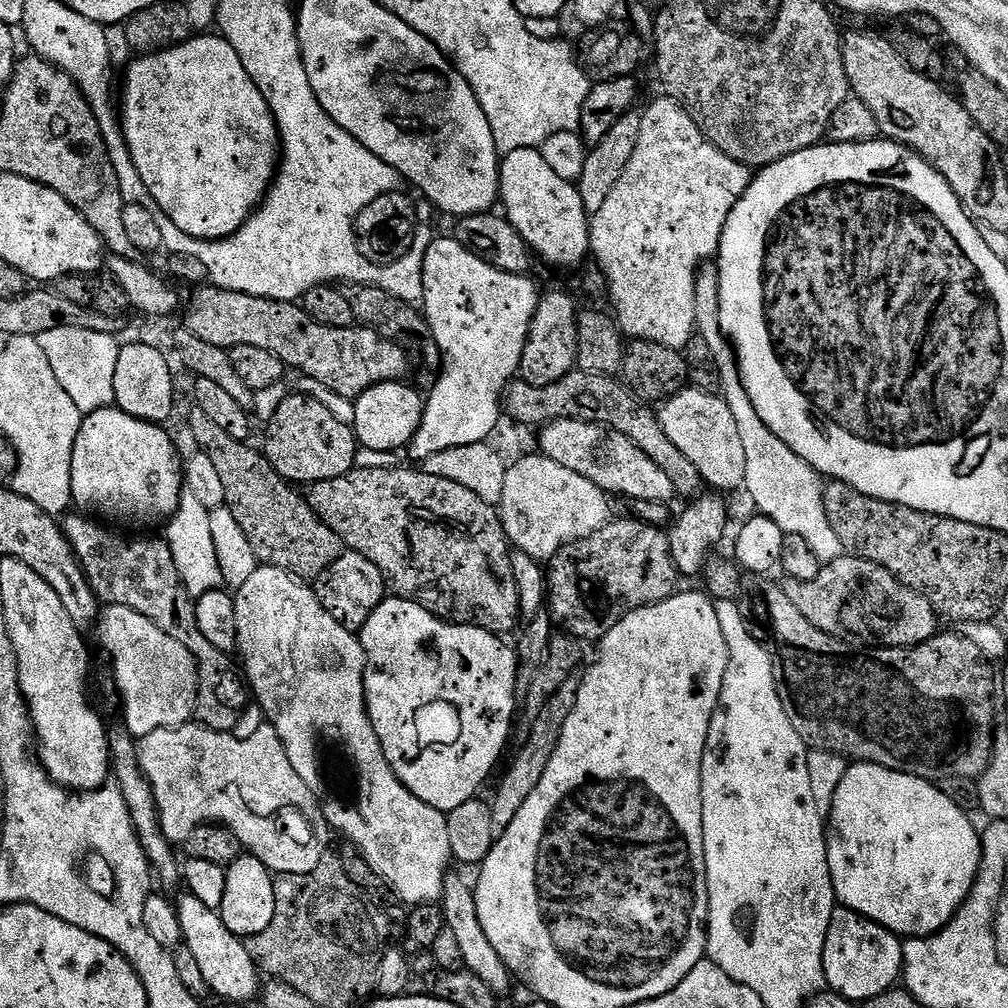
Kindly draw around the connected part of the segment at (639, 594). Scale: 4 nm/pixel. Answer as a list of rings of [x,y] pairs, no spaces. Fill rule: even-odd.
[[[635,518],[627,519],[613,519],[606,526],[602,526],[602,530],[590,534],[585,540],[576,540],[573,544],[564,545],[558,550],[558,554],[552,556],[546,568],[546,608],[553,625],[561,633],[574,636],[581,642],[599,642],[610,629],[618,626],[618,622],[622,622],[622,618],[626,618],[634,610],[644,608],[647,604],[673,599],[677,591],[678,573],[674,566],[674,558],[670,554],[667,531],[664,528],[655,528],[652,524],[643,524]]]

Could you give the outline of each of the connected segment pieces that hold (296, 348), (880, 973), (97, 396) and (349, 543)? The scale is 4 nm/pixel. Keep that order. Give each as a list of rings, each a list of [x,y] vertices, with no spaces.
[[[200,286],[192,297],[187,297],[188,313],[182,320],[183,327],[190,334],[198,334],[202,342],[210,342],[210,346],[230,350],[234,346],[258,346],[262,350],[270,350],[283,362],[285,369],[297,368],[297,373],[306,375],[316,383],[326,386],[334,394],[343,396],[345,401],[355,401],[367,388],[375,384],[386,384],[399,381],[408,372],[409,353],[392,340],[382,338],[372,328],[353,326],[351,328],[331,328],[322,326],[306,314],[299,303],[291,300],[271,300],[258,298],[241,292],[231,292],[215,286]]]
[[[837,906],[830,918],[830,930],[826,930],[824,947],[824,978],[831,991],[853,1003],[863,1003],[891,991],[903,973],[903,964],[901,937],[854,910]]]
[[[63,328],[46,330],[46,334],[38,339],[42,354],[46,354],[46,362],[50,362],[50,370],[54,370],[54,378],[62,382],[62,390],[70,394],[70,399],[74,401],[74,406],[78,406],[81,414],[97,412],[115,405],[114,369],[118,366],[118,354],[121,350],[121,345],[116,344],[116,336],[94,330]]]
[[[357,466],[342,474],[342,478],[307,485],[306,499],[318,518],[338,534],[345,549],[370,558],[382,570],[387,591],[393,597],[414,602],[450,624],[469,624],[497,634],[517,631],[522,617],[514,570],[510,570],[512,552],[508,535],[504,533],[499,511],[482,502],[478,494],[466,490],[466,486],[434,478],[434,474],[426,474],[419,467]]]

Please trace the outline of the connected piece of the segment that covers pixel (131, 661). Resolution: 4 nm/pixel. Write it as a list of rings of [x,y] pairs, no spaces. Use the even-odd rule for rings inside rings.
[[[113,604],[99,613],[100,644],[112,659],[116,688],[124,703],[123,727],[133,738],[154,734],[154,730],[178,728],[189,723],[196,711],[196,695],[200,689],[200,666],[170,634],[162,634],[150,618],[142,618],[126,606]]]

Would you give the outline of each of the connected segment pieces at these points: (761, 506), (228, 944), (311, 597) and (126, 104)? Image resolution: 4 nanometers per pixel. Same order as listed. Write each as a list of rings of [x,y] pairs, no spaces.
[[[704,262],[696,270],[694,278],[694,322],[695,335],[701,336],[710,350],[711,371],[716,372],[718,394],[730,406],[730,414],[734,414],[734,422],[738,426],[738,435],[742,437],[742,447],[746,450],[746,478],[744,488],[750,499],[756,503],[755,511],[759,515],[770,518],[784,531],[785,536],[798,534],[810,545],[810,550],[818,554],[821,562],[837,560],[845,555],[842,542],[838,542],[838,534],[830,526],[830,518],[826,518],[824,505],[824,484],[819,472],[814,471],[807,462],[798,458],[762,418],[758,418],[758,410],[754,410],[754,402],[750,402],[750,394],[746,394],[746,386],[740,377],[740,366],[736,362],[732,345],[722,330],[720,321],[720,265],[716,262]]]
[[[184,894],[181,900],[177,899],[175,906],[178,922],[182,922],[186,947],[190,950],[190,954],[194,954],[198,967],[206,978],[209,993],[213,997],[221,996],[232,1004],[244,1004],[255,996],[257,999],[262,992],[262,973],[256,967],[254,958],[250,958],[244,940],[226,930],[219,911],[209,908],[191,894]]]
[[[257,567],[256,572],[250,574],[246,586],[242,586],[235,593],[234,599],[236,601],[236,621],[238,622],[236,646],[238,656],[244,659],[244,668],[248,671],[246,680],[250,685],[251,695],[264,712],[267,723],[271,724],[273,730],[278,734],[278,738],[282,738],[282,746],[290,758],[290,766],[294,766],[298,778],[302,778],[302,782],[306,782],[306,786],[310,786],[310,790],[316,795],[316,800],[324,812],[329,829],[336,831],[337,828],[345,836],[343,838],[345,841],[355,844],[356,849],[364,855],[366,862],[372,867],[372,871],[378,873],[396,891],[396,897],[405,905],[437,903],[444,894],[444,879],[450,874],[448,864],[453,863],[448,818],[445,813],[434,810],[434,806],[426,806],[426,802],[422,802],[414,794],[410,794],[410,790],[406,790],[406,786],[394,774],[390,762],[386,762],[382,742],[378,742],[378,734],[374,734],[374,726],[368,717],[368,702],[364,698],[366,661],[357,633],[346,630],[346,626],[342,626],[342,622],[334,622],[334,618],[330,618],[330,614],[326,614],[322,602],[318,602],[315,591],[305,581],[291,576],[289,572],[284,572],[281,568]]]
[[[196,34],[187,40],[183,40],[181,44],[176,44],[173,48],[166,48],[151,54],[141,55],[128,68],[128,77],[124,80],[124,96],[122,92],[122,103],[119,105],[120,127],[124,129],[124,137],[126,138],[126,146],[130,150],[130,158],[134,162],[134,166],[138,166],[138,174],[142,178],[142,182],[146,182],[146,190],[152,195],[152,203],[159,211],[166,214],[166,218],[170,218],[170,222],[174,222],[174,226],[178,226],[178,230],[182,230],[186,234],[190,234],[199,240],[224,240],[227,236],[233,236],[241,226],[251,218],[252,213],[260,206],[260,201],[268,194],[268,189],[272,187],[272,181],[276,175],[276,170],[281,158],[280,150],[280,132],[276,128],[276,119],[271,113],[270,106],[266,102],[266,98],[262,96],[262,91],[258,90],[255,85],[254,78],[250,78],[250,74],[246,72],[246,68],[242,64],[242,60],[238,56],[238,51],[234,50],[234,46],[230,44],[220,34]]]

